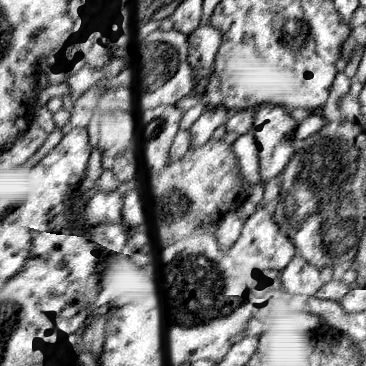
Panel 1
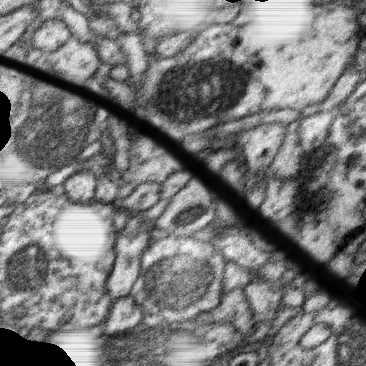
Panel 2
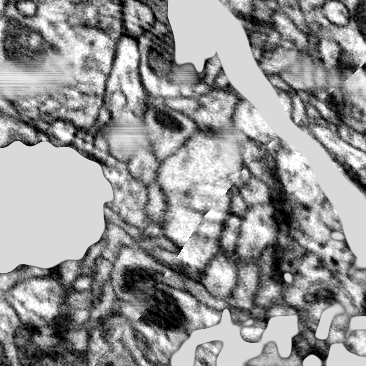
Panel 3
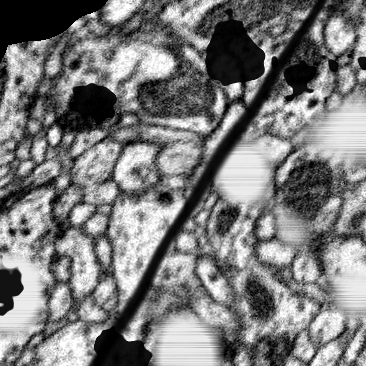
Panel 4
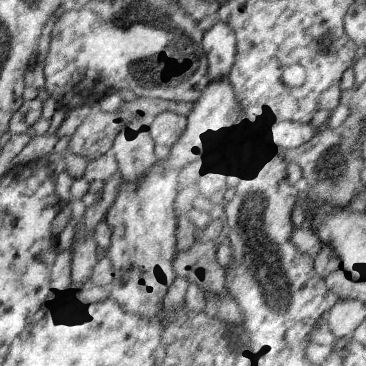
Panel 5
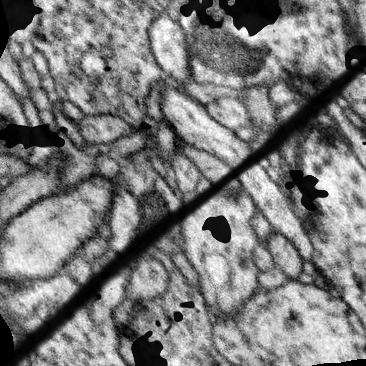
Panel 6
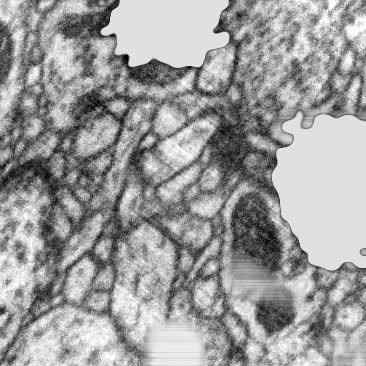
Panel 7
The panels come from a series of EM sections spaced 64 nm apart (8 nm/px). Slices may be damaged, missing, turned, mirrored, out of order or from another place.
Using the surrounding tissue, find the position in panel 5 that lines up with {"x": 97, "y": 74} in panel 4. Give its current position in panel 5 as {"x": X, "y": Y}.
{"x": 93, "y": 48}

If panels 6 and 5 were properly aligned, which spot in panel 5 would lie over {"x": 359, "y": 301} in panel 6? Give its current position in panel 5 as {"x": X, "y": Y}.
{"x": 8, "y": 327}

